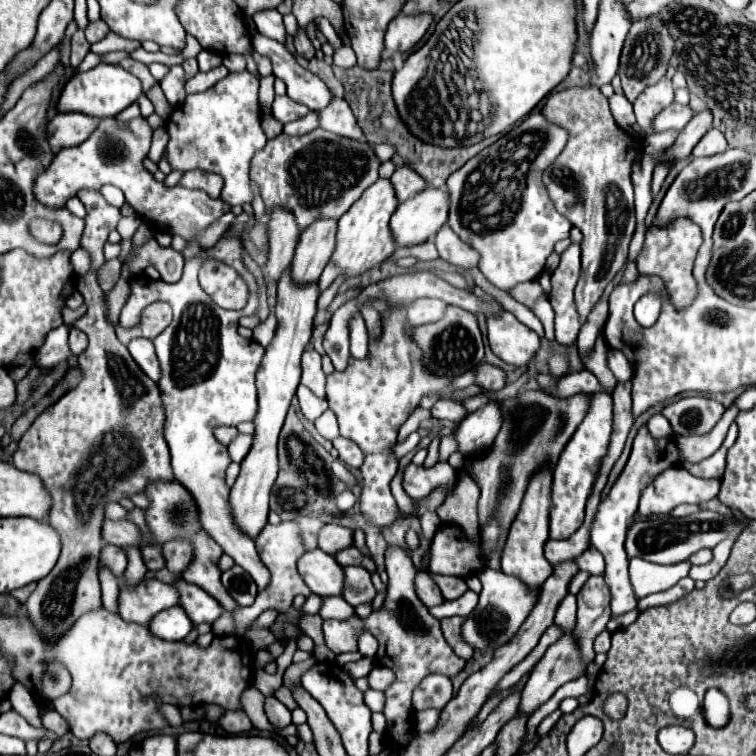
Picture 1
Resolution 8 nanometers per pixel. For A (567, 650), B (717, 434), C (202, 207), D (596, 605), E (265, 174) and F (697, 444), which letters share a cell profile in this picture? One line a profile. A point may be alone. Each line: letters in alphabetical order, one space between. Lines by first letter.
A
B F
C
D
E

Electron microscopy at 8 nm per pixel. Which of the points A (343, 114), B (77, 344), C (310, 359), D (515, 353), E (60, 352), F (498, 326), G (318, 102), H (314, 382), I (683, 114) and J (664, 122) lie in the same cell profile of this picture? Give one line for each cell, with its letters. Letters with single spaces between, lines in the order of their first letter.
A
B
C H
D F
E
G
I J

